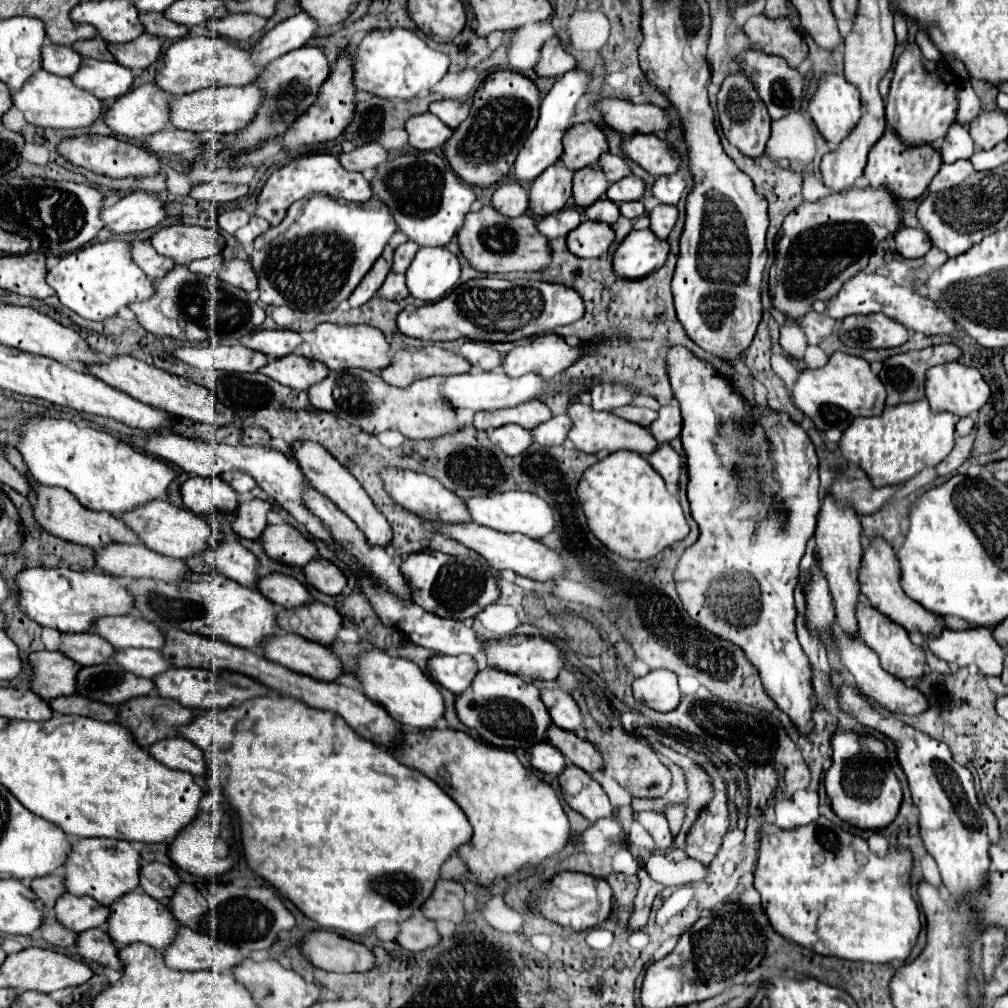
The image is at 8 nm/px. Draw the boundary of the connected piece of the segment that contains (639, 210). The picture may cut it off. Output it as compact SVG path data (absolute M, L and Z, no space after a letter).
M628 202L628 204L620 204L620 212L622 212L622 216L634 220L634 218L640 218L646 210L644 210L642 202Z

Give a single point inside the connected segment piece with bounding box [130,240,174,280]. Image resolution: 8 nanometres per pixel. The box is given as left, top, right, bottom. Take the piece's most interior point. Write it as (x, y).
(154, 266)

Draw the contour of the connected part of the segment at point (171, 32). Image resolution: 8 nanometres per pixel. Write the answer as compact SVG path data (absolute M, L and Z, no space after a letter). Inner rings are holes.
M142 12L142 14L140 14L140 20L142 20L142 24L146 26L146 32L156 34L156 36L162 36L162 38L178 40L178 38L184 38L184 36L188 34L188 28L186 28L186 26L168 20L168 18L166 18L164 14L160 14L160 12Z

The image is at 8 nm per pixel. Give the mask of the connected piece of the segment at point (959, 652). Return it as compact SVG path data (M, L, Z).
M944 628L940 636L926 638L928 648L934 656L946 660L952 666L978 666L986 676L1000 676L1004 652L996 644L990 628L966 628L948 630Z

